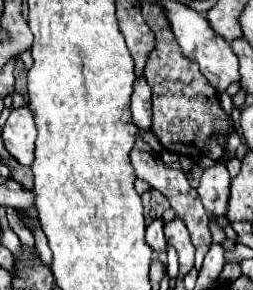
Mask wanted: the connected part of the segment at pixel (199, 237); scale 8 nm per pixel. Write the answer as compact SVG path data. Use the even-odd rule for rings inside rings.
M138 137L136 143L134 143L134 149L132 149L132 167L138 175L138 179L144 179L152 185L152 189L158 189L162 195L166 195L166 199L170 201L172 209L178 213L178 217L186 223L188 231L190 231L190 237L192 237L192 243L196 247L196 269L202 267L202 259L204 255L208 253L208 247L212 243L210 239L210 229L208 229L208 215L204 211L204 205L200 203L200 197L196 193L196 189L190 187L186 175L182 173L182 169L176 169L176 167L168 167L164 165L164 161L160 159L160 155L142 139Z

